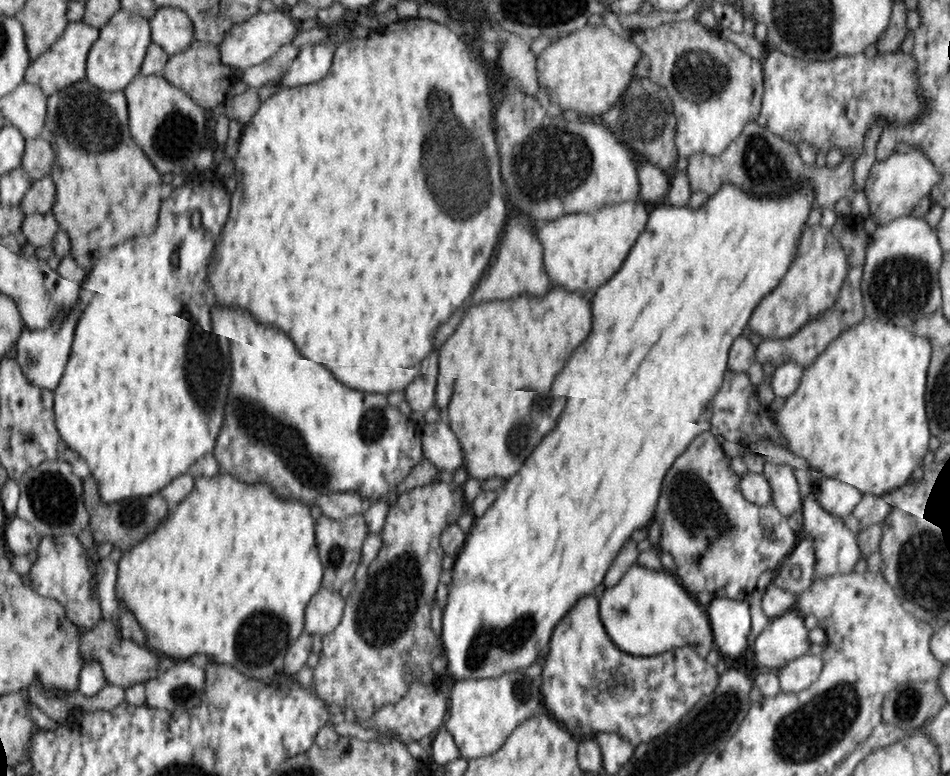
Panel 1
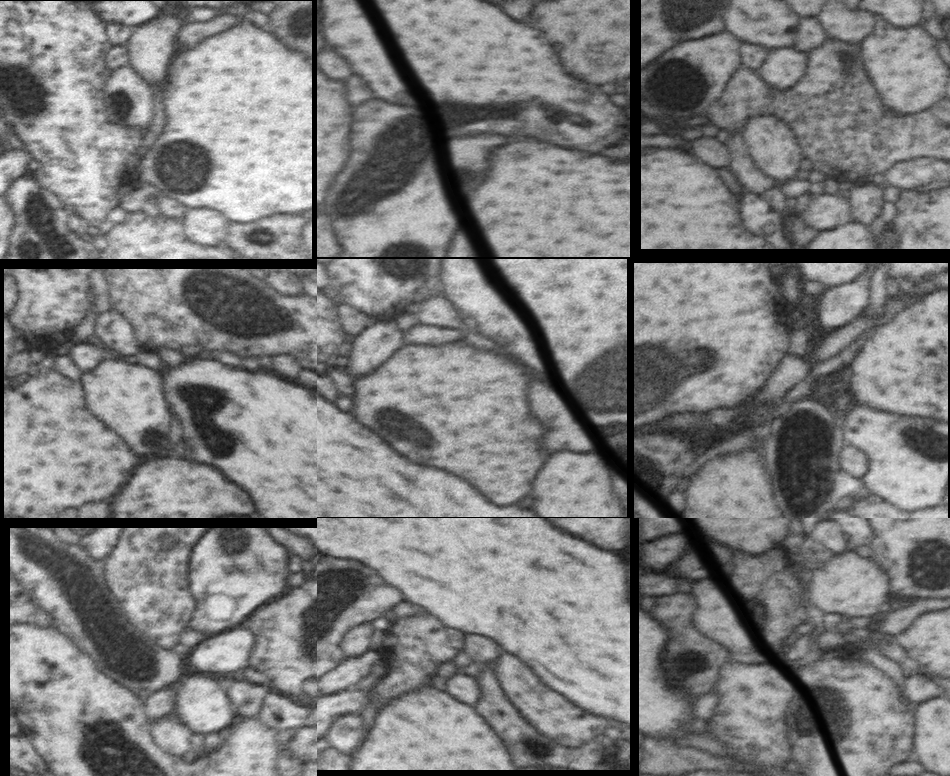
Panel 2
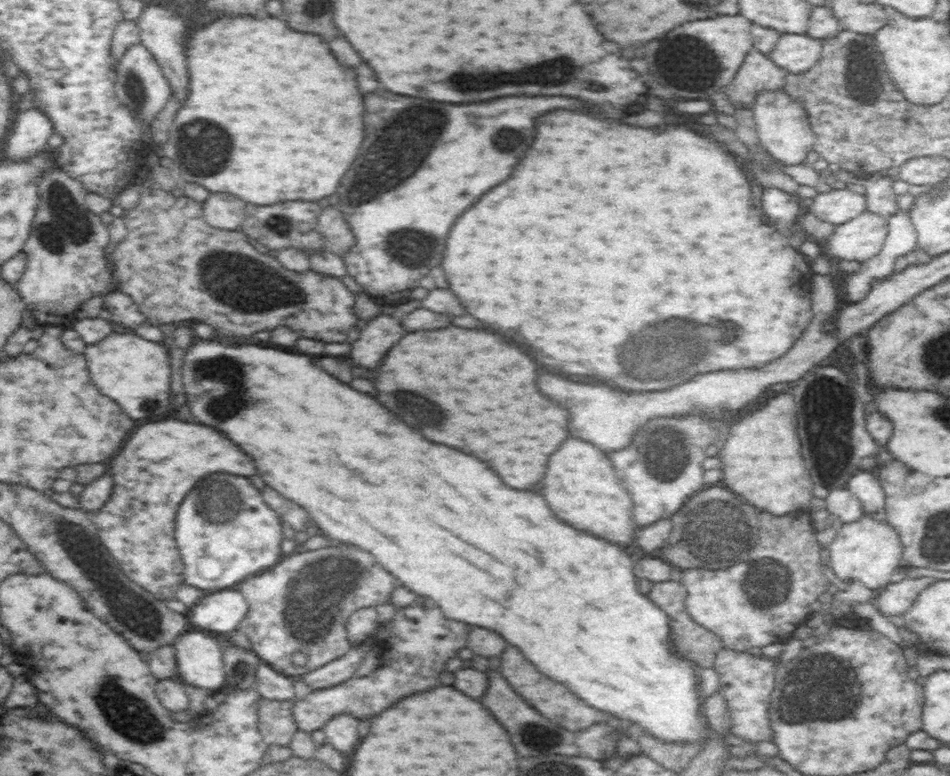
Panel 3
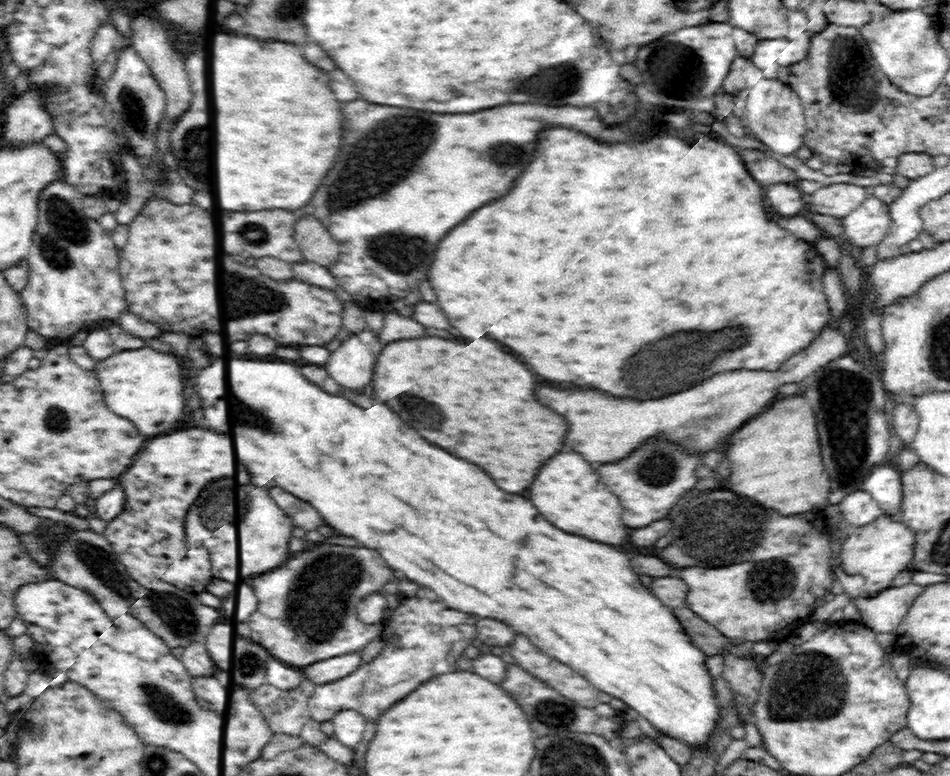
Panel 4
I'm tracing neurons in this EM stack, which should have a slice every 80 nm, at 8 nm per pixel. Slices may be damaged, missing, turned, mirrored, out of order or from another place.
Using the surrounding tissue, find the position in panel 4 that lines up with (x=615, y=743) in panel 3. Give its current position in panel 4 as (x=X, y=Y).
(x=624, y=724)

